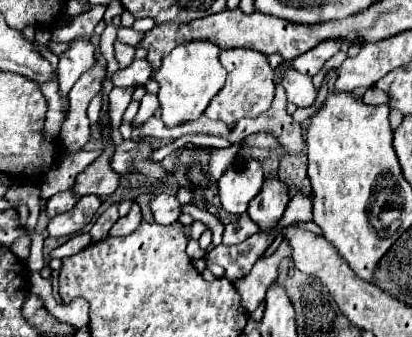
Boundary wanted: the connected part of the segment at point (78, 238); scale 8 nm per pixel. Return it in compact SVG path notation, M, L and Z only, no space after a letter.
M81 232L78 234L80 235L75 235L75 237L69 239L60 247L54 249L50 254L49 259L44 261L44 266L48 266L50 261L54 258L63 259L64 257L72 256L91 243L90 233Z

